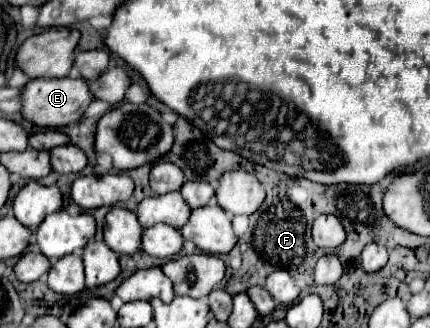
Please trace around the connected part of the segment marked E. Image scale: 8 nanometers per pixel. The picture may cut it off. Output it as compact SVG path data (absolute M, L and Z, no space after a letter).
M37 78L21 88L21 116L35 126L59 128L79 120L91 100L89 86L83 78Z

